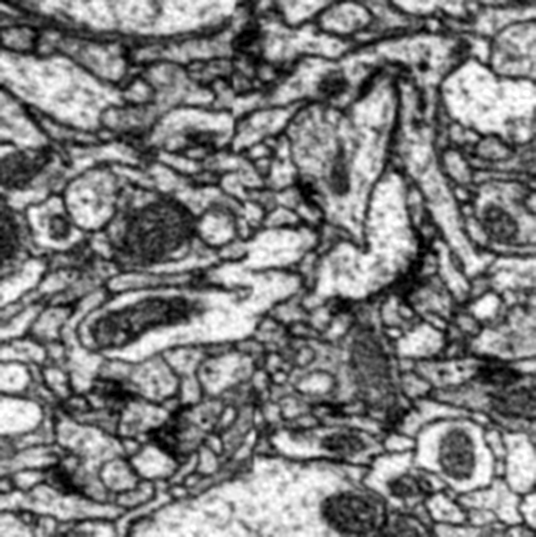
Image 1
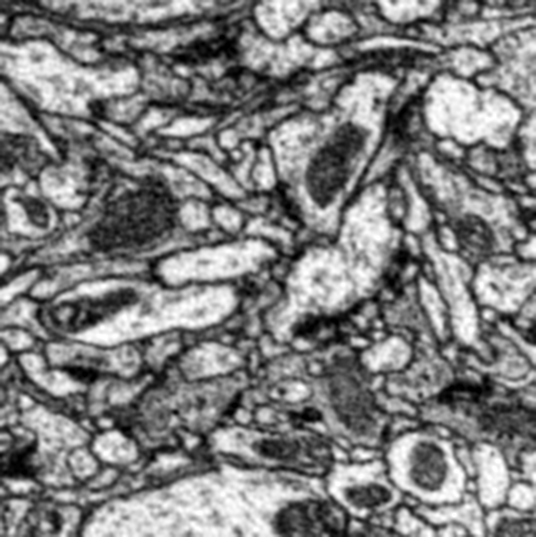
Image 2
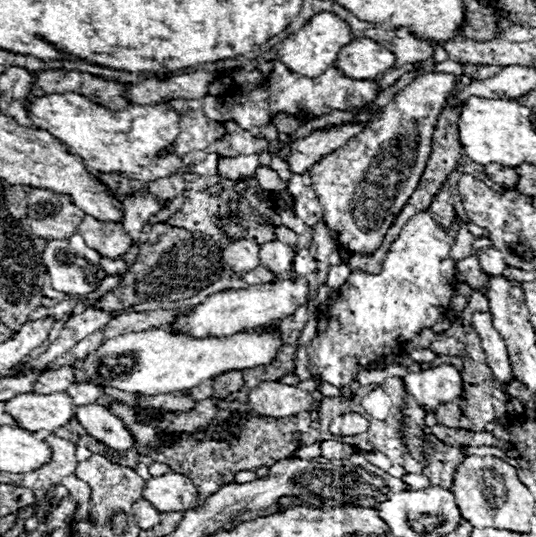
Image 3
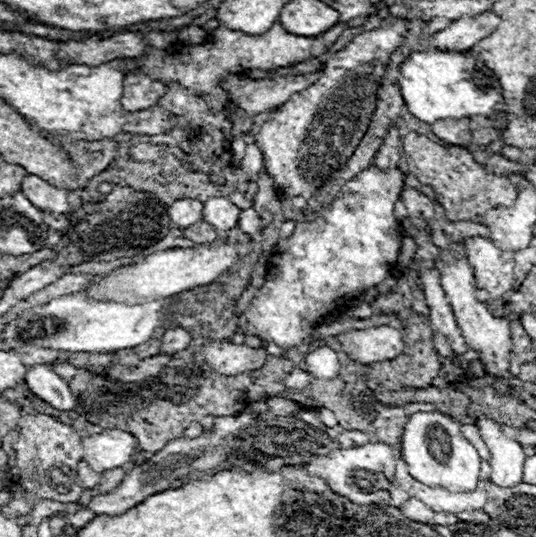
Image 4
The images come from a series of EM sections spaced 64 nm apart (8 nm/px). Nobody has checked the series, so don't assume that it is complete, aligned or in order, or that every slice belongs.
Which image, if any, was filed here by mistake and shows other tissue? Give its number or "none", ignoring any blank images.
none

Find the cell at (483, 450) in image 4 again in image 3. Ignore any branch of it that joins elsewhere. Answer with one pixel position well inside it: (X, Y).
(525, 477)

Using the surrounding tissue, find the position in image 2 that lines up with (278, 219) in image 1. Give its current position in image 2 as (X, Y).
(256, 226)

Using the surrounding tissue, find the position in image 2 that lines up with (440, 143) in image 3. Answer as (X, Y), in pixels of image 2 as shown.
(400, 115)

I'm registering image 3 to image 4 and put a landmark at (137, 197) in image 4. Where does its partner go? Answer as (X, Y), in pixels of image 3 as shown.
(192, 239)

